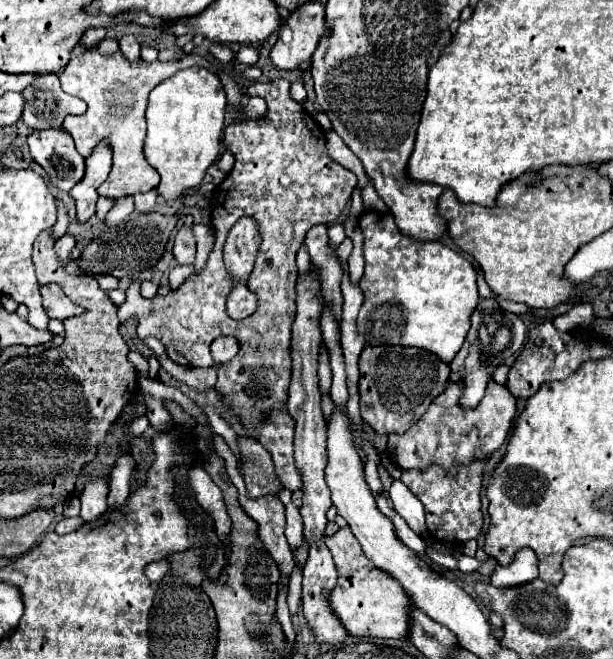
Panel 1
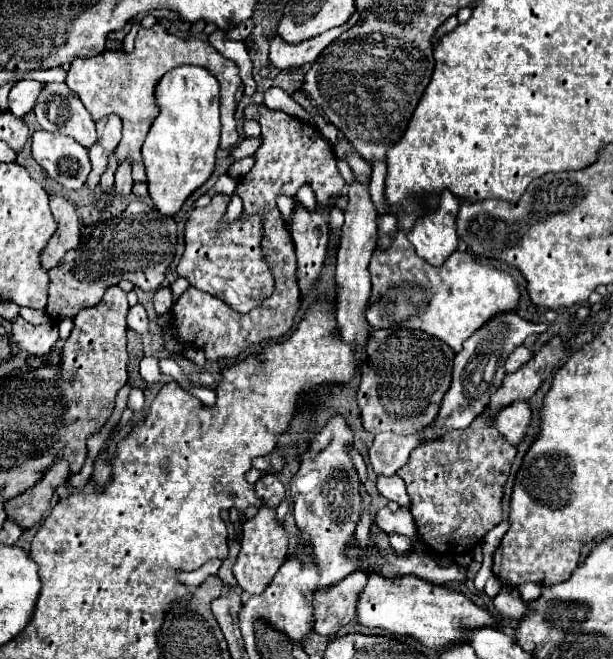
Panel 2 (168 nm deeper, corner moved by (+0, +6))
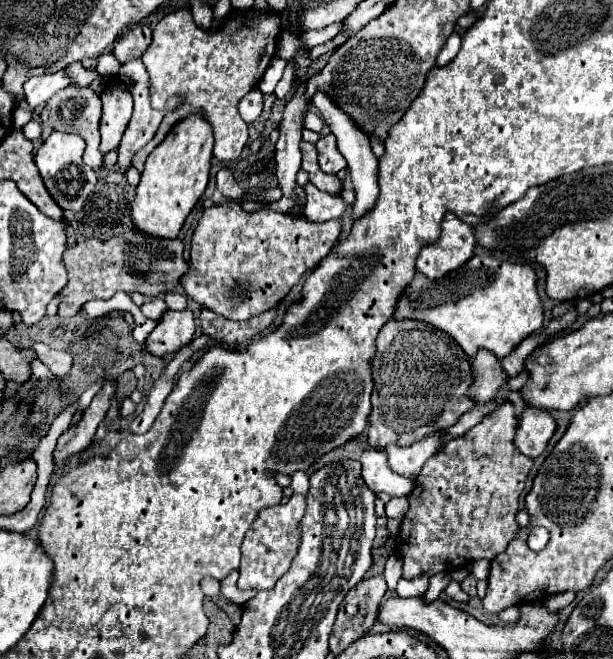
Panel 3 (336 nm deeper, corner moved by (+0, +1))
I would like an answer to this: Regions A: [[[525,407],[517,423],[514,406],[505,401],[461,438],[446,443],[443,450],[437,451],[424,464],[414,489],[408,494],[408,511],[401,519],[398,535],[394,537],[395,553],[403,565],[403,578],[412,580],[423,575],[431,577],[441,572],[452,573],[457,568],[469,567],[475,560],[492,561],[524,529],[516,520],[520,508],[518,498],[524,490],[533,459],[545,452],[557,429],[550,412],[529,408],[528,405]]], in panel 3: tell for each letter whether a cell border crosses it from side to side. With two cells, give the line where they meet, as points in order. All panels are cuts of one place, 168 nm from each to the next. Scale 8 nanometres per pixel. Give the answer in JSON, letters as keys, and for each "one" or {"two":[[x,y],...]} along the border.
{"A":{"two":[[518,423],[513,438],[514,444],[532,459]]}}

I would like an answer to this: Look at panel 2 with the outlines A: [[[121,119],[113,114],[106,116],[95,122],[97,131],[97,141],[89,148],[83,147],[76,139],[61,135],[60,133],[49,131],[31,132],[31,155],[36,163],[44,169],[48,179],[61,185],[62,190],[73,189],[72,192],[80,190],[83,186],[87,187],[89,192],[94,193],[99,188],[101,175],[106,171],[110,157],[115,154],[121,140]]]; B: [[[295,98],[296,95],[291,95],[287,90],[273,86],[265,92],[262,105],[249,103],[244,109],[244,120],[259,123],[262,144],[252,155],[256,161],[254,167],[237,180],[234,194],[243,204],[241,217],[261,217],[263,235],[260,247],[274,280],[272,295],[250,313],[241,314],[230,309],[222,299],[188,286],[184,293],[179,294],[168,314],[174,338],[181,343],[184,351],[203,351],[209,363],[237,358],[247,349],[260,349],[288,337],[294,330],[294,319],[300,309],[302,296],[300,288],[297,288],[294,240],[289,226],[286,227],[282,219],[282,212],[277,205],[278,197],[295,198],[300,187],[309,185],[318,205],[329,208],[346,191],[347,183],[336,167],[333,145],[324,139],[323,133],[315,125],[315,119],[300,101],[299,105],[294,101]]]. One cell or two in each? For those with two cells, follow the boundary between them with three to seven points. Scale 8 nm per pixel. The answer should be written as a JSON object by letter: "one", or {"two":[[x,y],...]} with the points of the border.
{"A":{"two":[[87,148],[86,152],[90,162],[90,169],[85,178],[85,185]]},"B":{"two":[[263,104],[270,109],[279,109],[314,125]]}}

